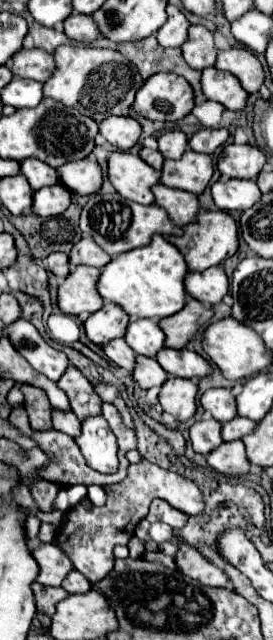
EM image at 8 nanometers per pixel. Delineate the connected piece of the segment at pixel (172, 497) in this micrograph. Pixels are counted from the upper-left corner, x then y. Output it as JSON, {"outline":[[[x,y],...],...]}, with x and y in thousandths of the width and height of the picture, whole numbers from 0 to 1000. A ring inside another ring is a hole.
{"outline":[[[531,716],[509,725],[473,725],[458,750],[443,750],[436,756],[377,759],[377,766],[392,772],[392,784],[377,791],[341,788],[333,794],[289,784],[275,794],[245,800],[245,813],[216,822],[216,831],[201,841],[209,853],[245,866],[267,888],[297,894],[326,909],[363,909],[407,894],[414,875],[421,875],[414,856],[429,850],[465,853],[465,847],[487,841],[495,822],[531,809],[553,781],[597,778],[634,794],[692,806],[736,800],[744,794],[744,775],[736,775],[736,766],[714,759],[714,753],[656,741],[634,741],[619,734],[597,734]]]}

